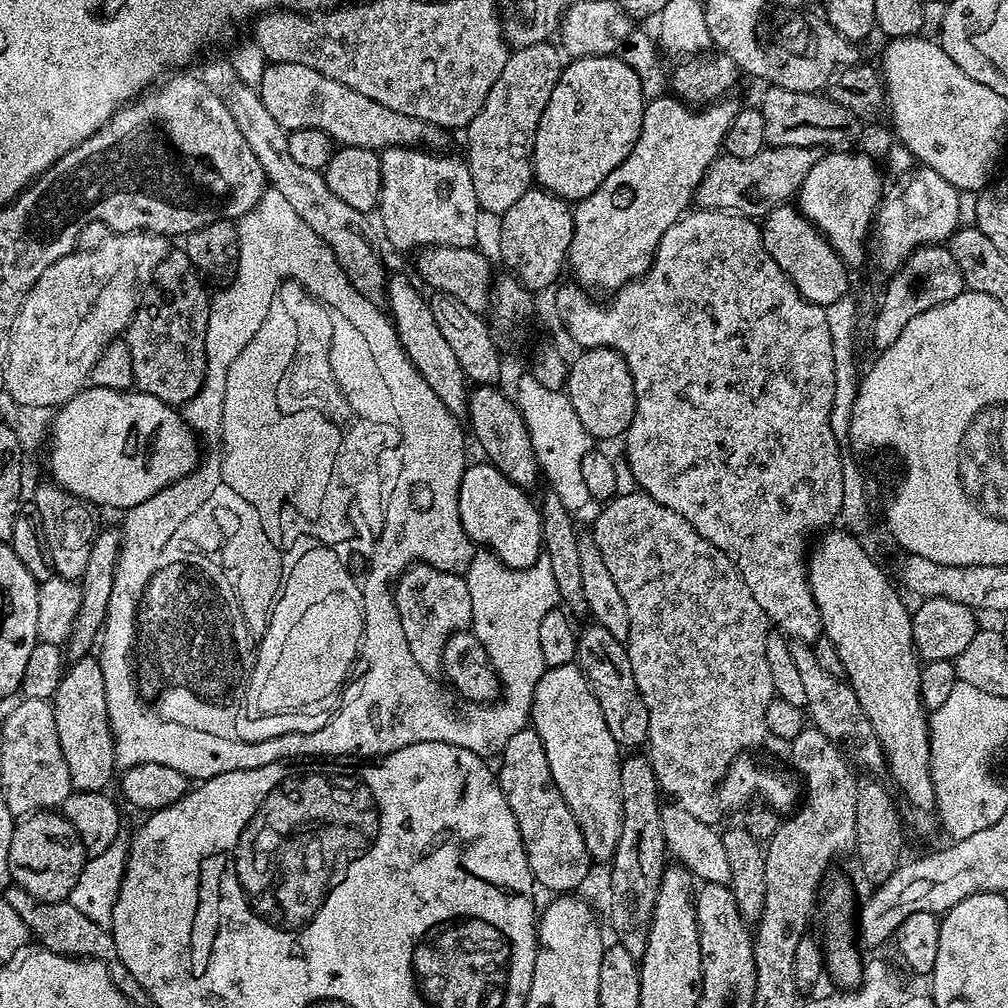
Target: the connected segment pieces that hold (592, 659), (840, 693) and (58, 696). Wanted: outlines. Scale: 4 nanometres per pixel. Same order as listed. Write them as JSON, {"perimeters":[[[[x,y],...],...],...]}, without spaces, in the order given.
{"perimeters":[[[[588,622],[584,629],[579,629],[576,638],[575,663],[583,670],[589,686],[592,687],[606,726],[609,727],[616,744],[622,748],[638,745],[641,747],[648,738],[649,712],[641,700],[637,682],[634,680],[627,647],[604,627]]],[[[793,643],[791,650],[806,693],[804,708],[811,727],[817,728],[822,734],[826,734],[826,738],[837,741],[844,755],[857,769],[865,768],[868,771],[865,773],[868,774],[883,773],[886,768],[884,751],[874,734],[874,726],[870,726],[870,718],[866,718],[866,714],[862,710],[854,690],[848,685],[847,679],[822,670],[822,666],[818,666],[816,649],[811,643]]],[[[89,654],[80,660],[72,660],[65,667],[62,682],[50,703],[58,726],[58,746],[62,746],[62,758],[66,758],[73,789],[77,792],[105,791],[111,780],[113,783],[118,765],[112,727],[106,714],[106,682],[102,679],[99,659]]]]}

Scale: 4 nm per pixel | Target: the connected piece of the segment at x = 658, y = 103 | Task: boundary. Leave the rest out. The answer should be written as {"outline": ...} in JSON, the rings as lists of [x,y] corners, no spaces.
{"outline":[[[667,94],[645,103],[642,130],[638,142],[634,142],[634,150],[626,154],[626,158],[605,178],[602,186],[594,190],[594,194],[575,205],[572,214],[574,234],[566,261],[570,272],[572,268],[576,275],[573,276],[575,283],[588,290],[597,288],[600,292],[615,294],[623,284],[647,272],[658,242],[662,242],[662,234],[666,234],[666,230],[670,230],[670,226],[689,211],[706,170],[721,155],[726,130],[730,130],[730,122],[734,122],[742,107],[741,101],[732,99],[721,98],[703,106],[693,106]]]}

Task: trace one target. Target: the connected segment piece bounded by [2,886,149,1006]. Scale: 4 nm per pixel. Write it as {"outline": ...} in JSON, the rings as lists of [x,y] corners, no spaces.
{"outline":[[[15,886],[5,887],[2,898],[6,902],[10,902],[14,914],[18,914],[18,918],[22,918],[22,922],[26,922],[31,939],[37,940],[40,943],[37,945],[41,949],[63,956],[105,961],[114,986],[118,986],[118,990],[122,990],[126,999],[138,1006],[149,1003],[146,990],[142,990],[138,978],[134,978],[134,974],[130,974],[130,970],[126,970],[126,966],[121,960],[113,958],[116,954],[116,947],[109,929],[98,926],[98,922],[90,922],[90,918],[86,918],[86,914],[82,914],[82,910],[74,910],[74,906],[67,900],[41,904],[34,898],[34,894],[26,894],[26,890]]]}

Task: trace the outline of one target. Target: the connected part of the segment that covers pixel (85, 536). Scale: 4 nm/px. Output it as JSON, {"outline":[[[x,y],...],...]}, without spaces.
{"outline":[[[47,483],[38,485],[36,493],[30,496],[30,500],[35,504],[38,514],[42,514],[46,546],[50,550],[52,559],[52,571],[55,575],[67,580],[83,581],[86,574],[86,562],[90,562],[90,550],[98,531],[97,509],[88,501],[70,494],[59,484]]]}

